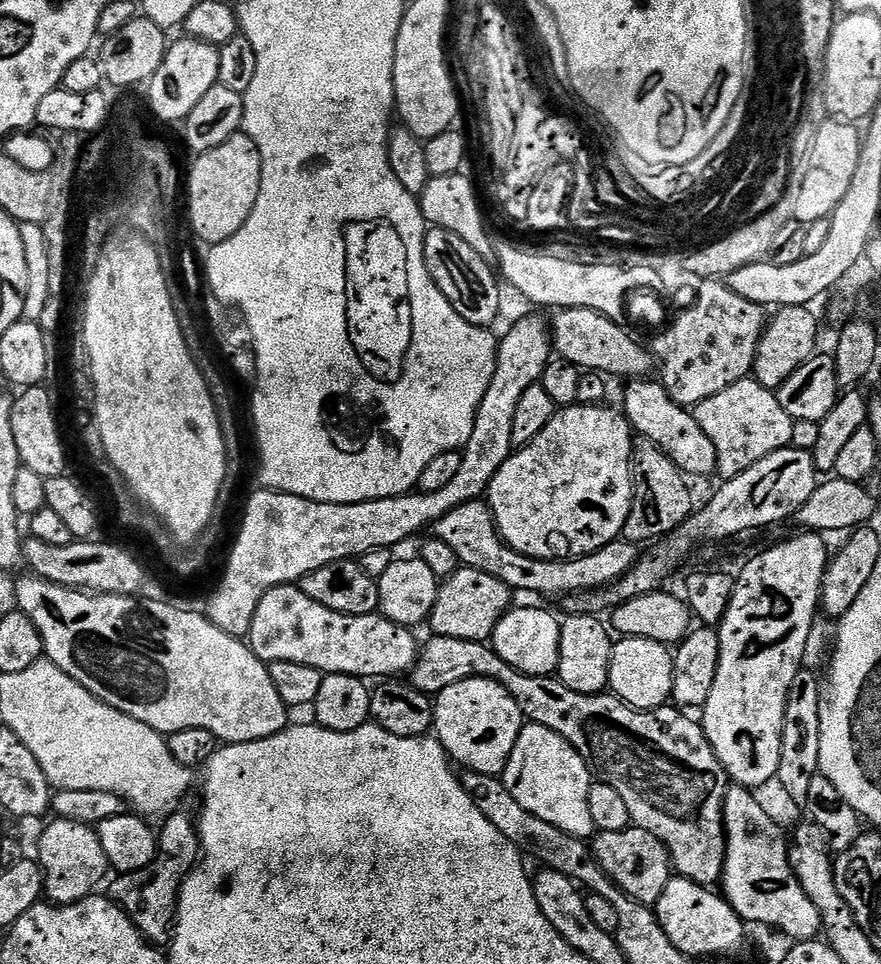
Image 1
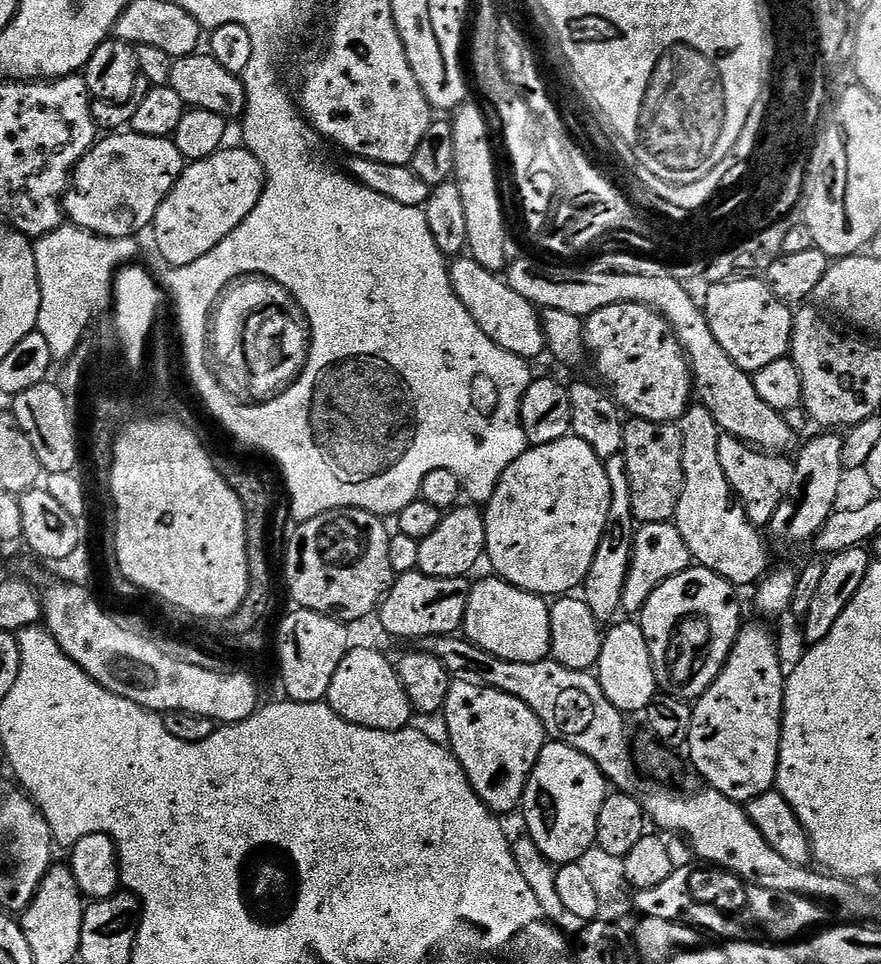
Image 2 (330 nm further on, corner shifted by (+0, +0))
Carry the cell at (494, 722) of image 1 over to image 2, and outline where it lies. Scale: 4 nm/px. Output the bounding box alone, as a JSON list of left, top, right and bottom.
[442,679,546,814]

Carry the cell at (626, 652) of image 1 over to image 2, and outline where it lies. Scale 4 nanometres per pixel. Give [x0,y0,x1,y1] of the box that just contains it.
[594,623,658,714]

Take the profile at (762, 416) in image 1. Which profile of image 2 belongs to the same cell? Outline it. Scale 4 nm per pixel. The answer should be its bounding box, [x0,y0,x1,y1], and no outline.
[718,435,796,526]

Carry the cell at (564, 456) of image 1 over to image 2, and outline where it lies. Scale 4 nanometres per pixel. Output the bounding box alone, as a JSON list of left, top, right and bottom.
[483,434,610,598]

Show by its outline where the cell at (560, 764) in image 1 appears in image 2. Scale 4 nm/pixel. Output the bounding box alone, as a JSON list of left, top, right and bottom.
[522,742,610,865]

